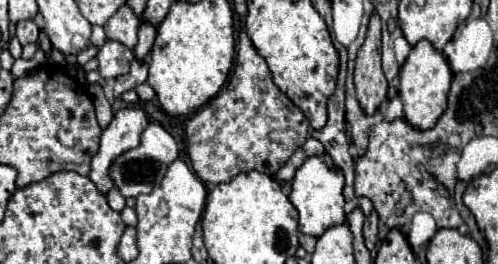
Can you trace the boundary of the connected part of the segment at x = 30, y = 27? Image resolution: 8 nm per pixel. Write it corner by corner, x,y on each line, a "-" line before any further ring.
22,20
16,24
16,38
22,46
28,42
38,42
38,26
32,20

